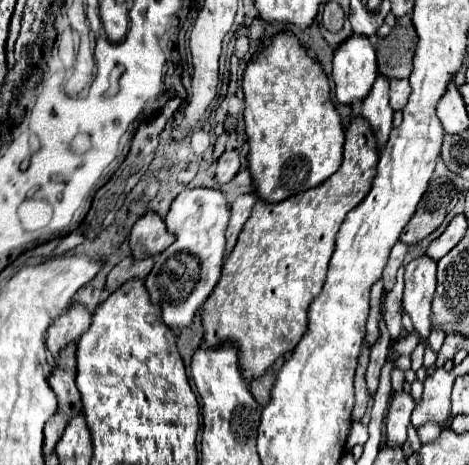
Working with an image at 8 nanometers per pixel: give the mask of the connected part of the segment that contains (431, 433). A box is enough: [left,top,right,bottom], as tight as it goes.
[418,425,442,444]

